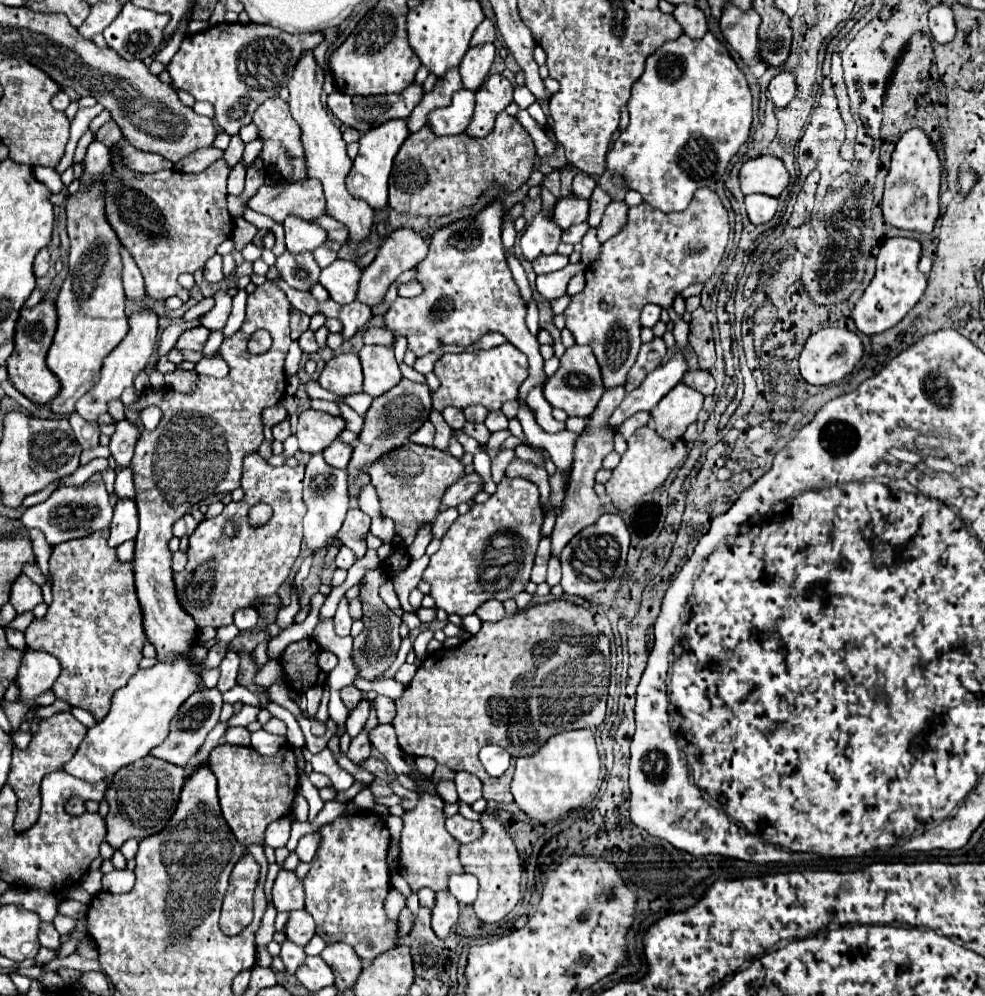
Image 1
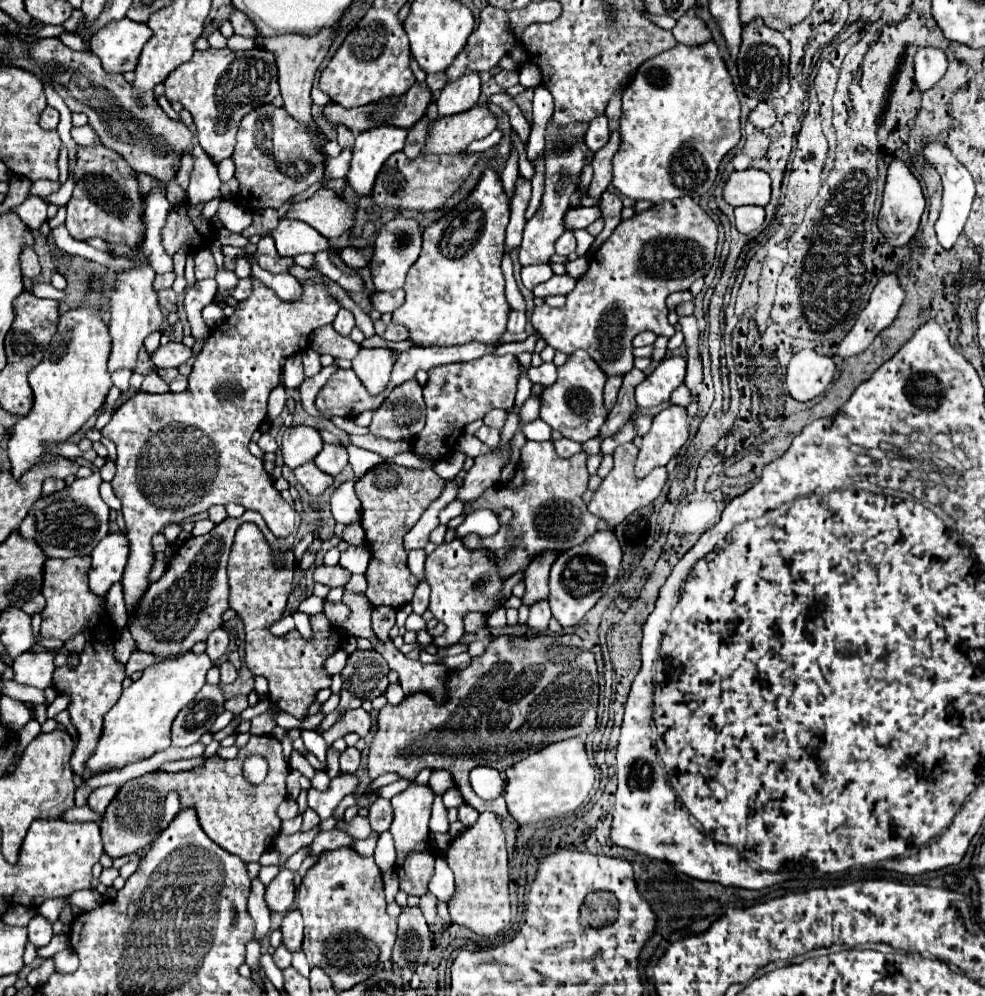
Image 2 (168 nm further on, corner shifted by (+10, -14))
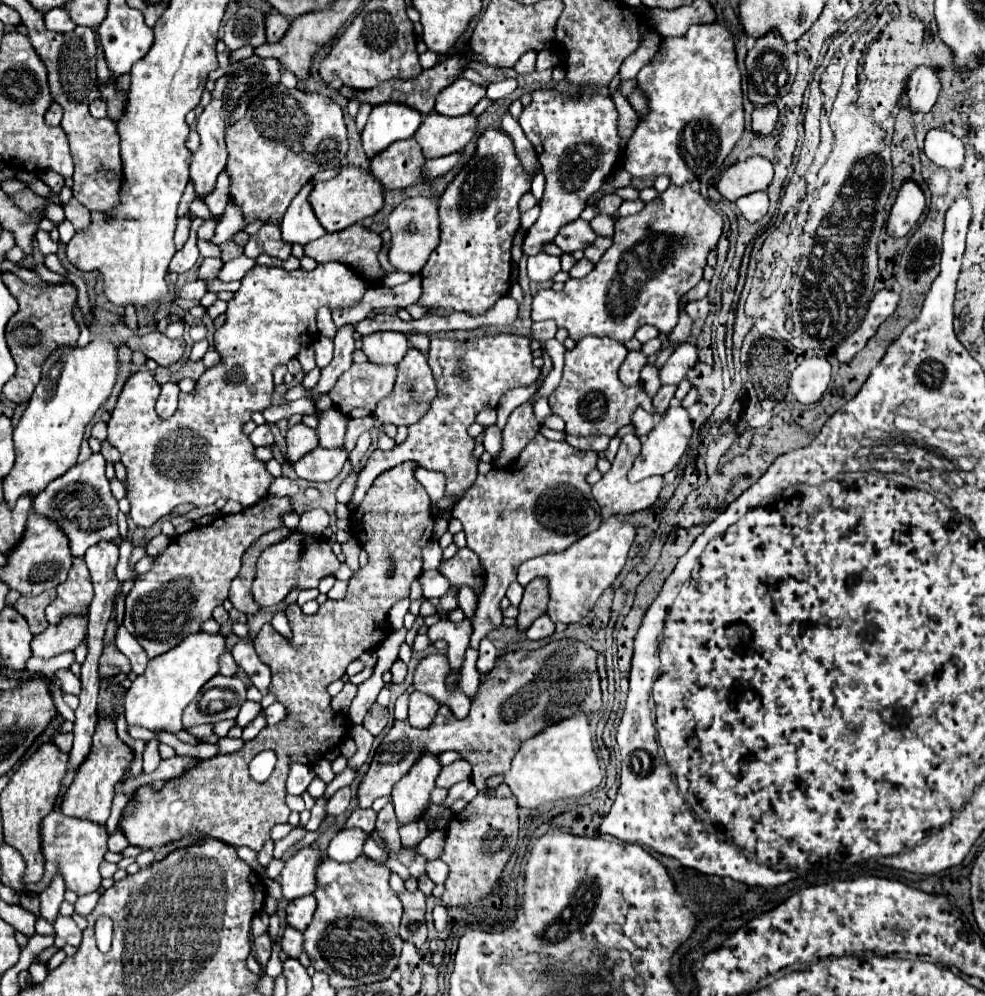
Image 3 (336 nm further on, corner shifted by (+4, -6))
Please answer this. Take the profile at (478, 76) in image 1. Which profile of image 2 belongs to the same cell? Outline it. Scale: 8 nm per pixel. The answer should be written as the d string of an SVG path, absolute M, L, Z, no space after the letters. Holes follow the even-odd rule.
M464 74L456 82L450 82L438 96L436 106L440 116L452 116L470 110L480 96L480 74Z

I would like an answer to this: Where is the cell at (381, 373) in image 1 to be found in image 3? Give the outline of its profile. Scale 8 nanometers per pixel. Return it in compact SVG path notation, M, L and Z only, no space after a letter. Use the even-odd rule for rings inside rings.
M374 332L362 336L362 350L374 364L398 364L408 350L408 340L402 332Z

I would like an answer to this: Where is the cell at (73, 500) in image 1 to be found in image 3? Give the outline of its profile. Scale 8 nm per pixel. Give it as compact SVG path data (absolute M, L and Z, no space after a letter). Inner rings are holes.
M92 454L88 460L76 464L64 476L60 476L52 484L48 484L48 488L34 498L34 510L38 514L44 514L44 516L56 520L62 526L62 530L66 532L66 536L70 540L70 550L72 550L74 556L84 556L84 552L92 544L98 544L100 540L114 540L114 538L118 538L118 526L116 526L118 500L110 492L110 482L108 482L108 478L104 474L104 468L106 468L104 456L102 454Z

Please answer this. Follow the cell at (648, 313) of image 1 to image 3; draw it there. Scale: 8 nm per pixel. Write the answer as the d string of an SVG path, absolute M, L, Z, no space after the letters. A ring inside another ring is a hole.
M650 324L640 326L640 328L636 330L636 334L634 334L634 338L636 338L640 344L646 344L650 338L656 338L656 336L658 336L658 330L656 330L654 326L650 326Z

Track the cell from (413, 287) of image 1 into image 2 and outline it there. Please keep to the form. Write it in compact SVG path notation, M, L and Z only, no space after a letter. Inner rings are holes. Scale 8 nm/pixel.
M390 290L390 292L376 292L372 296L372 304L380 314L390 314L400 308L404 302L404 290Z

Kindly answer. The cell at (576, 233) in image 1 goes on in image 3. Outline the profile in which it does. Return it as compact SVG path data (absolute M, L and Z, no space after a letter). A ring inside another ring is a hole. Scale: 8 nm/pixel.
M578 218L574 222L568 222L564 228L560 228L560 232L554 238L554 244L564 254L572 254L576 250L588 248L588 244L592 244L592 240L596 240L596 232L590 228L588 222Z

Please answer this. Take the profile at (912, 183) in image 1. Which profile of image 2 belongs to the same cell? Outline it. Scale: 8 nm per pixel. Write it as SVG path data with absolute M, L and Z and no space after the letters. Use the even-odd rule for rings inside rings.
M894 158L888 166L886 186L884 186L884 194L882 194L882 208L878 214L878 228L892 246L906 246L914 238L914 234L920 226L924 206L926 206L926 200L924 200L920 182L916 180L916 176L910 172L910 168L900 158Z

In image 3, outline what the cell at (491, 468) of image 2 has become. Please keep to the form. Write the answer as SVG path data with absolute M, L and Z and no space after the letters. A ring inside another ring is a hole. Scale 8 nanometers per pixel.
M526 402L522 406L518 406L510 418L508 424L504 428L504 448L502 454L498 458L498 464L510 464L512 460L516 460L516 456L522 452L522 448L538 434L540 424L534 418L534 404Z

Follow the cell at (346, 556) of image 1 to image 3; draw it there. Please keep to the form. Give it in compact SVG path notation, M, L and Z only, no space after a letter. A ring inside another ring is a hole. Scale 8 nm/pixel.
M292 530L288 538L284 538L278 544L268 546L256 564L256 578L252 584L252 594L258 606L270 608L274 604L280 604L292 590L308 590L308 588L318 588L320 578L336 574L340 568L338 558L334 556L330 544L326 540L314 538L310 534L304 534L300 530Z

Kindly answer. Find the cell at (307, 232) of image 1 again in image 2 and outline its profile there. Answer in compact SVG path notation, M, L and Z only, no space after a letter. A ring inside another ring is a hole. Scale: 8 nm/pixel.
M280 220L278 228L272 232L272 238L276 242L276 250L280 256L298 256L304 252L316 254L322 250L328 250L328 240L318 234L312 226L298 220Z

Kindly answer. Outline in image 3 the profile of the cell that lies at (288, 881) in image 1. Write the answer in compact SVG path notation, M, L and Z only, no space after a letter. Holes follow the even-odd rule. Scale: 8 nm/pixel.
M304 848L292 856L280 874L280 886L286 900L294 900L316 890L316 868L322 862L322 852L318 848Z

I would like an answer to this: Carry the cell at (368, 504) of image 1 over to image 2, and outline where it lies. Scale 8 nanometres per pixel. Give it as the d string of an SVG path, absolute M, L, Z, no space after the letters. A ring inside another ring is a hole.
M348 480L338 486L330 500L330 510L336 522L342 524L360 524L360 500L354 492L354 482Z

